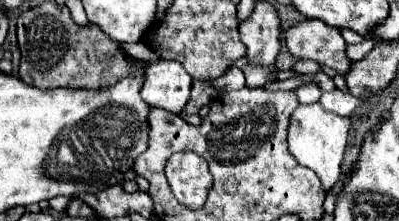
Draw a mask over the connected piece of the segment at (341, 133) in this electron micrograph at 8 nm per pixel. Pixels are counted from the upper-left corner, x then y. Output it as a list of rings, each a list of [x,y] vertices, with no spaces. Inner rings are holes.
[[[320,103],[310,105],[298,105],[290,115],[290,127],[288,127],[288,149],[304,167],[312,169],[320,181],[322,189],[328,191],[340,177],[340,163],[346,149],[346,137],[348,137],[350,119],[336,115],[332,111],[324,111]]]

